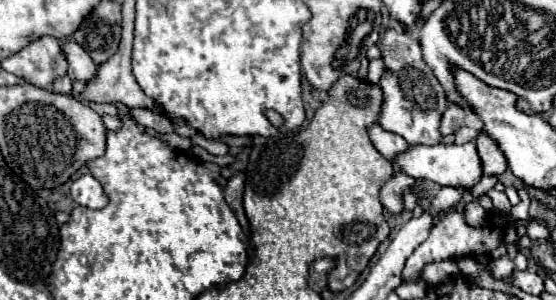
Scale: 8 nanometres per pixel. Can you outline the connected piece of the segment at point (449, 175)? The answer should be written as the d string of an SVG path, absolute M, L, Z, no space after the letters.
M474 141L464 143L464 145L410 145L406 151L396 155L392 159L394 167L398 167L402 173L414 177L414 179L428 179L438 185L460 185L466 189L472 189L480 177L482 177L482 167L478 161L478 153L474 149Z

